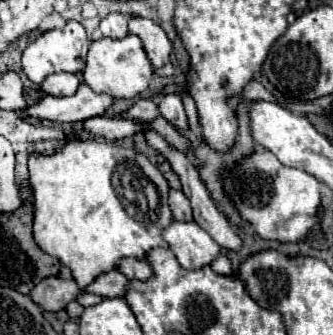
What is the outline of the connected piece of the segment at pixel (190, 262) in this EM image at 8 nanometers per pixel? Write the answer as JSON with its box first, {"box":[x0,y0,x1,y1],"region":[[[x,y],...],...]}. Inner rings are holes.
{"box":[162,220,220,270],"region":[[[172,220],[170,226],[162,230],[162,236],[178,258],[180,266],[188,270],[210,264],[220,252],[220,246],[214,242],[214,238],[210,238],[210,234],[206,234],[206,230],[202,230],[202,226],[198,226],[194,220]]]}

